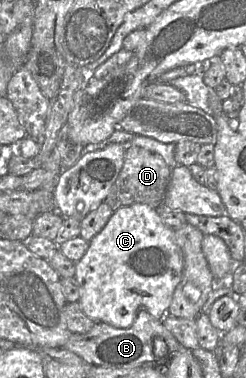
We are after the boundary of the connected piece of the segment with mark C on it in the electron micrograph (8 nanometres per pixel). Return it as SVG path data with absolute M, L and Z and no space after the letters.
M135 203L129 206L121 207L113 212L106 226L89 241L89 247L86 253L75 263L74 277L78 282L80 292L80 298L78 301L83 312L96 323L104 322L117 328L130 327L133 324L139 310L146 310L153 317L163 320L172 301L174 291L181 281L183 266L184 263L181 250L175 240L175 229L166 226L162 222L157 209L142 203Z

